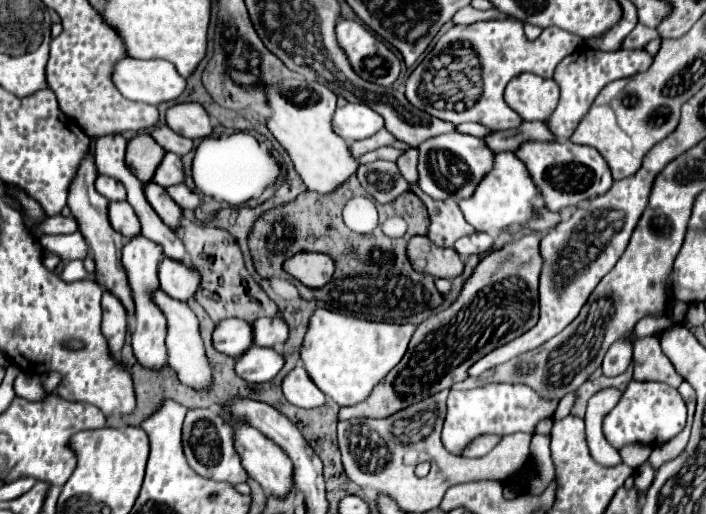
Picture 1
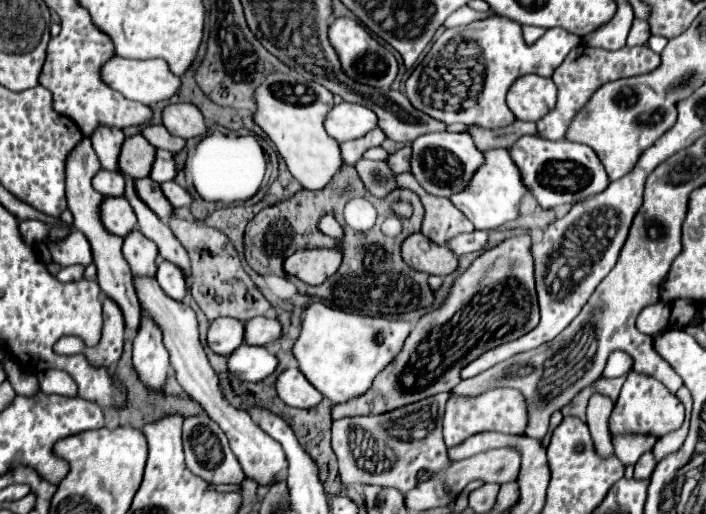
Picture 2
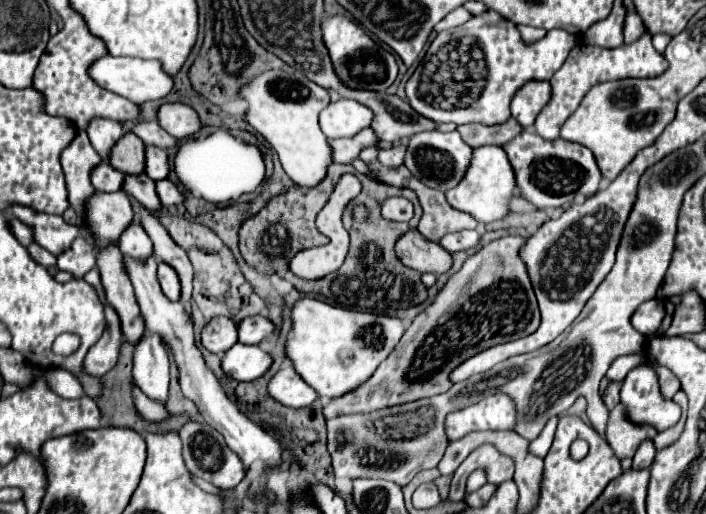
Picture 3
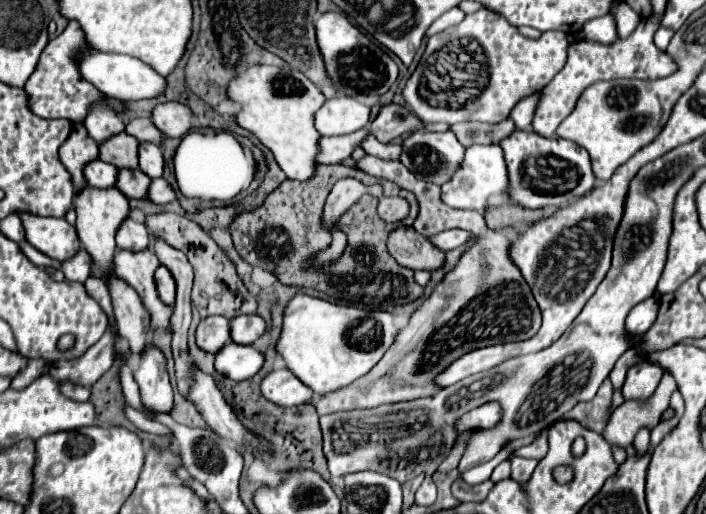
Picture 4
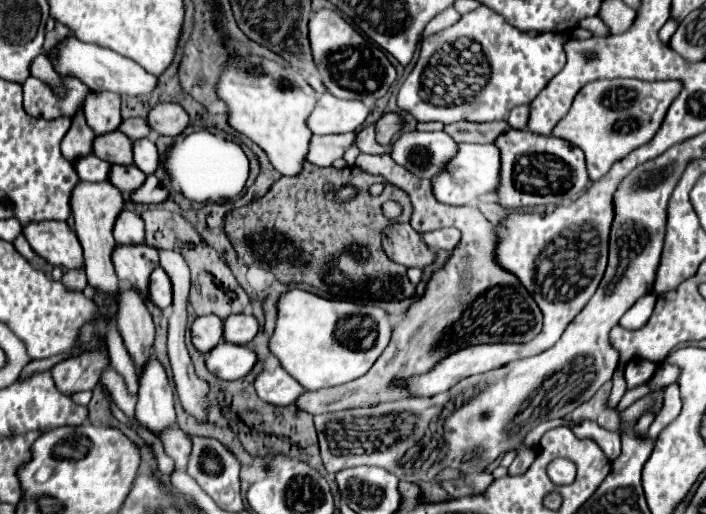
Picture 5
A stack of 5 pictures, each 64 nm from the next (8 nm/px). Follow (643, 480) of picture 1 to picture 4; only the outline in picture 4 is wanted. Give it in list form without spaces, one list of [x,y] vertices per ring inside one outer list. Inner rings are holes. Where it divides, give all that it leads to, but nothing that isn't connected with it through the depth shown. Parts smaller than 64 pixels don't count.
[[[646,428],[636,434],[634,448],[636,448],[636,454],[638,454],[638,456],[644,456],[644,454],[650,452],[650,432],[648,432]]]

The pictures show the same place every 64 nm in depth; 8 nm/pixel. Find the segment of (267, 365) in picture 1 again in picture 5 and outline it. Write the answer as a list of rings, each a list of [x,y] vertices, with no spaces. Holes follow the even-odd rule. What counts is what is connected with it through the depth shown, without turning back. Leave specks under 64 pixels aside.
[[[220,342],[214,350],[206,354],[208,370],[222,380],[244,378],[254,368],[256,362],[258,362],[258,356],[252,348],[228,344],[228,342]]]

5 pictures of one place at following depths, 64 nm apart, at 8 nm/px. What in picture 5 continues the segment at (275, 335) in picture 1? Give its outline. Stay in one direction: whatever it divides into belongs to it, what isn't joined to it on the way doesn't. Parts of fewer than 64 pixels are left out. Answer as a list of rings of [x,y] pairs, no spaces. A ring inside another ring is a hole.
[[[232,314],[224,320],[224,340],[232,344],[250,344],[260,324],[252,314]]]

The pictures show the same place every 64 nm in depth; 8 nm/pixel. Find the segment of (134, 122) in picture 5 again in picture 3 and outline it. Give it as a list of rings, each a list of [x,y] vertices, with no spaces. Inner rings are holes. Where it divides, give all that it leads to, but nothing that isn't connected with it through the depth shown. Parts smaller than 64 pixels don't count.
[[[138,122],[132,132],[136,136],[140,136],[144,140],[144,144],[152,144],[152,146],[158,146],[158,148],[174,148],[178,146],[178,140],[174,136],[170,136],[168,132],[164,132],[164,128],[160,128],[158,122]]]

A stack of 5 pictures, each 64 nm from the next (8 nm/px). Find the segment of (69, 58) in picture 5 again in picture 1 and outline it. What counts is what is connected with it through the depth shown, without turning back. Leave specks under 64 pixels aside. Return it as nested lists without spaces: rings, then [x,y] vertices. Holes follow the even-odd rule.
[[[124,58],[116,64],[114,70],[114,84],[120,90],[122,96],[134,102],[146,102],[158,106],[160,102],[176,100],[184,88],[186,88],[186,78],[182,78],[176,72],[176,66],[168,60],[136,60],[136,58]]]

